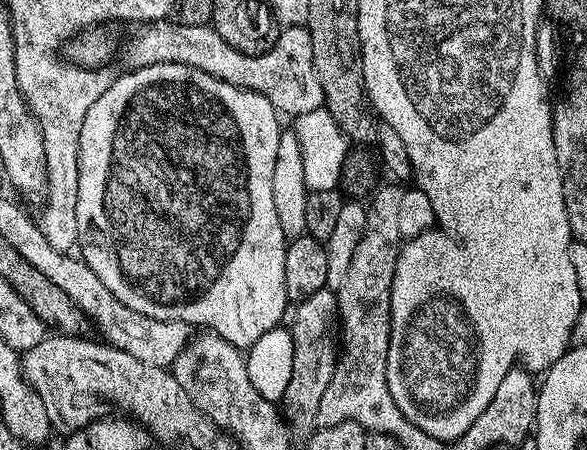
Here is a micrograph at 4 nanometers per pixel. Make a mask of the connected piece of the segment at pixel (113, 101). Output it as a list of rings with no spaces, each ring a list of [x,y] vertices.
[[[152,64],[146,68],[126,71],[126,73],[126,76],[118,75],[114,78],[111,86],[107,90],[103,90],[102,96],[92,104],[91,110],[87,110],[87,118],[83,118],[83,131],[79,134],[79,202],[75,206],[75,222],[79,222],[77,248],[80,259],[84,260],[87,266],[91,266],[91,270],[95,270],[95,274],[99,274],[99,282],[103,282],[103,286],[107,286],[107,290],[111,290],[111,294],[115,294],[115,298],[119,298],[119,302],[123,302],[123,306],[131,306],[131,310],[135,310],[139,314],[147,314],[147,318],[178,320],[196,327],[198,324],[201,327],[198,329],[208,330],[210,333],[221,336],[236,348],[247,350],[259,338],[263,338],[263,334],[267,334],[267,330],[278,327],[284,321],[281,319],[284,318],[285,307],[287,307],[285,287],[283,286],[283,258],[287,241],[282,228],[279,227],[279,218],[275,214],[275,201],[271,195],[271,174],[275,174],[275,158],[277,157],[279,138],[283,131],[283,125],[277,121],[279,113],[276,108],[271,106],[271,102],[267,102],[267,98],[263,98],[263,94],[248,92],[247,89],[239,86],[231,86],[231,82],[211,78],[211,74],[203,74],[203,70],[195,70],[186,64]]]

